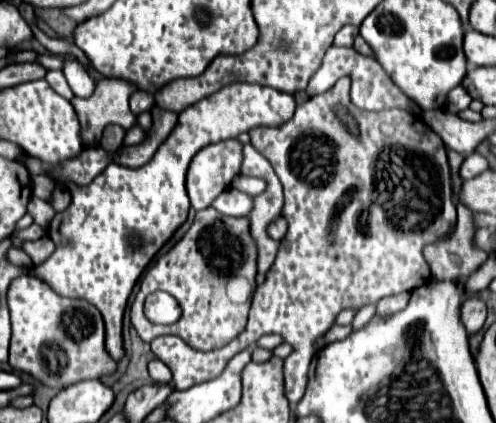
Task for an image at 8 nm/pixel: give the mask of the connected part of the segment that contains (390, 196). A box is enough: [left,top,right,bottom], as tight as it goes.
[150,77,456,405]

